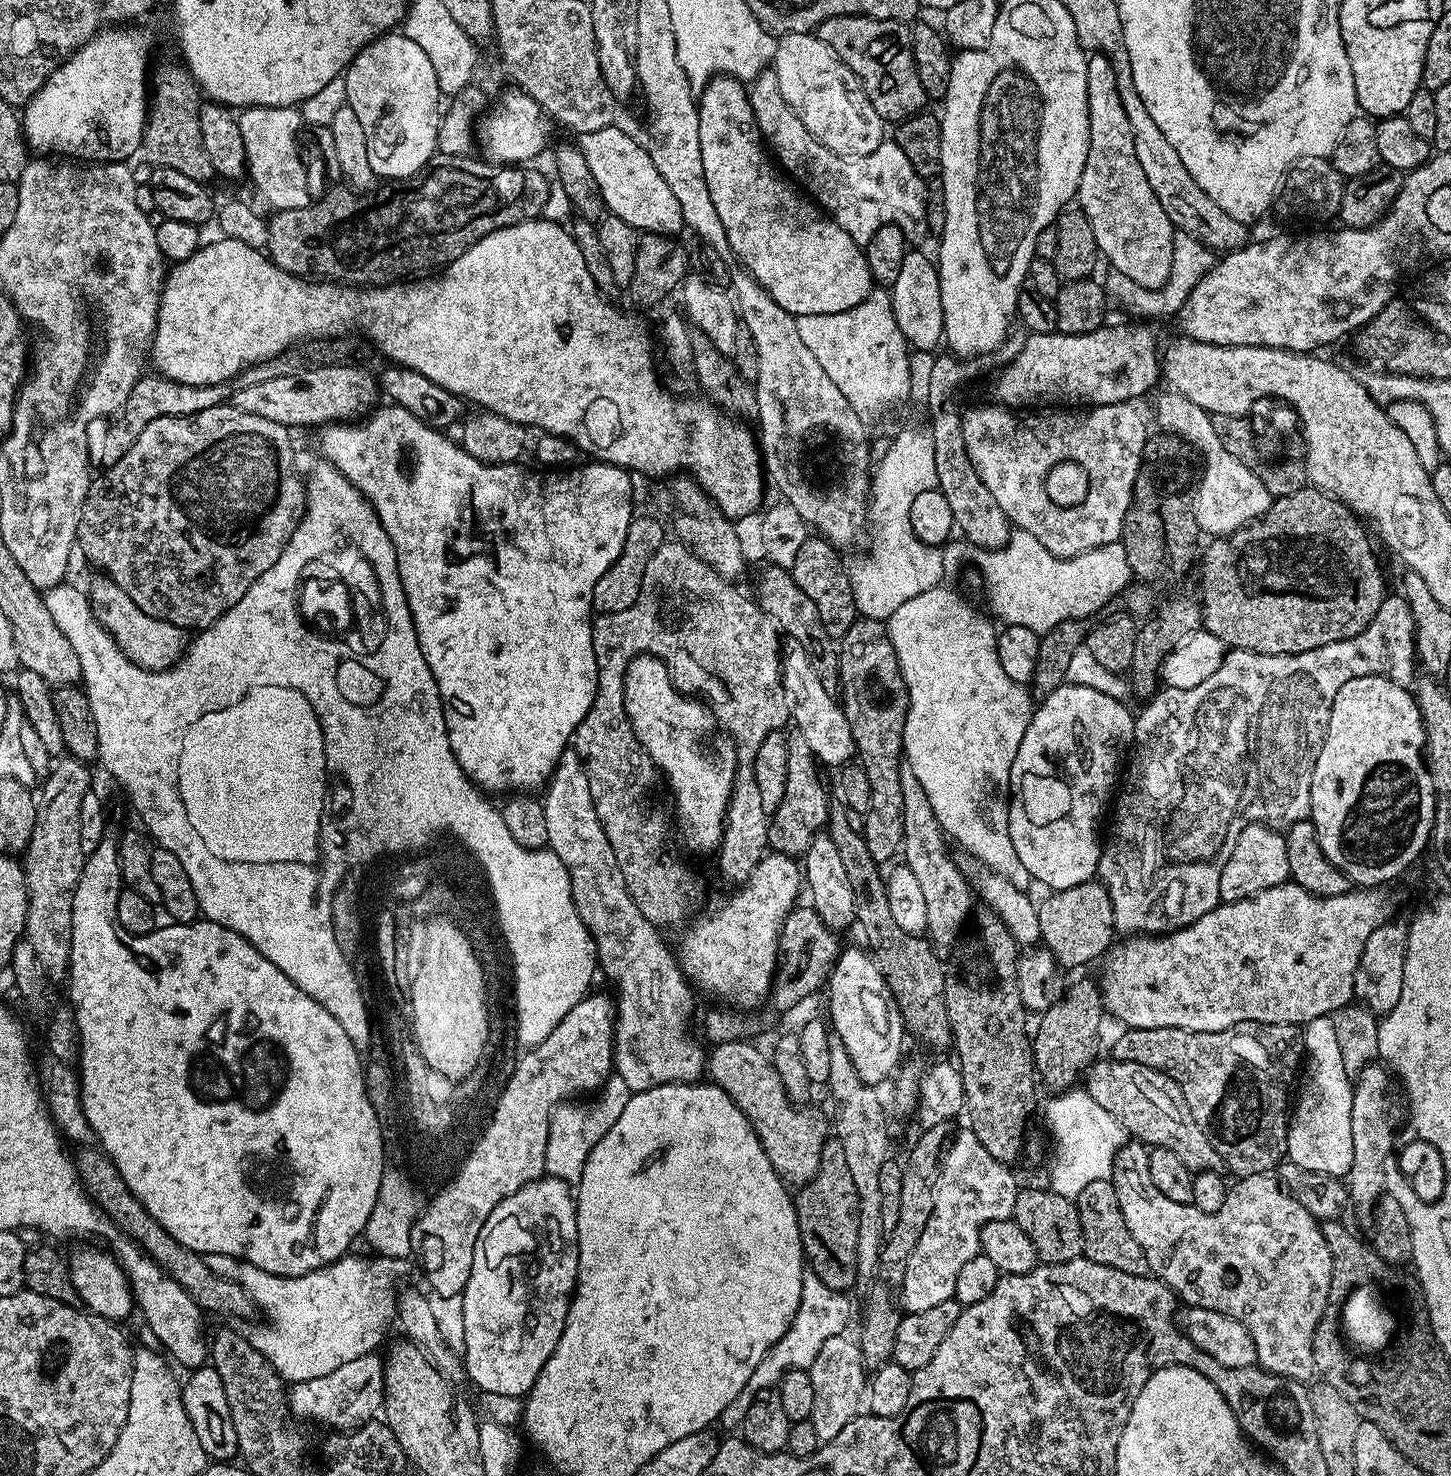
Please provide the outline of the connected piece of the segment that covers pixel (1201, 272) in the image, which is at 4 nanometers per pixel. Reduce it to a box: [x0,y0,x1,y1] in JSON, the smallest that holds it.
[1106,231,1218,316]

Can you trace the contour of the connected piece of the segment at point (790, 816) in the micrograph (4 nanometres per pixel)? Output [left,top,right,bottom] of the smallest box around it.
[768,730,830,858]

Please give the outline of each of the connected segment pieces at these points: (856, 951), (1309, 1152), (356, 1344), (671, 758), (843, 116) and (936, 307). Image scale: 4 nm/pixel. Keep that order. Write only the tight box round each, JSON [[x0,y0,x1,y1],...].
[[826,947,906,1086],[1286,1016,1354,1178],[204,1254,408,1382],[624,654,737,853],[774,32,885,156],[890,250,944,352]]

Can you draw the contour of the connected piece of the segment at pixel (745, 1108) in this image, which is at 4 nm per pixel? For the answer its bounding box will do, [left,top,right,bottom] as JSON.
[707,1038,830,1190]

